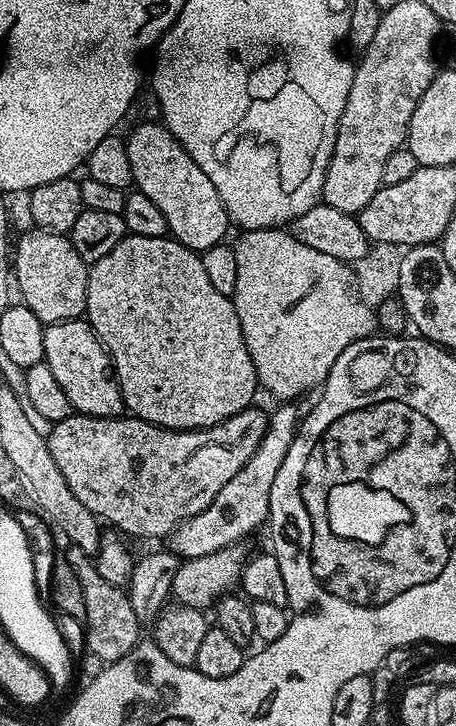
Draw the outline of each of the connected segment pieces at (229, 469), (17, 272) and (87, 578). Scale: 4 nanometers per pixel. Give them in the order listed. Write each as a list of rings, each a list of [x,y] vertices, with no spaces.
[[[253,406],[226,418],[226,422],[209,428],[193,428],[191,432],[177,432],[175,428],[159,428],[145,420],[137,420],[128,414],[119,416],[82,416],[73,414],[55,421],[52,433],[47,433],[48,449],[66,478],[66,486],[74,490],[78,502],[86,506],[101,521],[109,520],[111,527],[125,537],[161,536],[167,538],[183,520],[202,514],[218,490],[250,462],[254,450],[262,442],[268,429],[268,416]]]
[[[31,230],[14,244],[14,284],[20,287],[19,299],[45,326],[79,320],[85,315],[89,265],[78,258],[71,239],[59,232]]]
[[[70,547],[66,559],[78,576],[78,582],[81,583],[85,599],[86,614],[83,618],[83,625],[87,651],[98,654],[99,658],[106,662],[130,654],[133,648],[141,643],[140,629],[142,629],[142,623],[134,614],[127,591],[106,582],[106,579],[98,574],[95,559],[89,553],[83,552],[81,548]]]

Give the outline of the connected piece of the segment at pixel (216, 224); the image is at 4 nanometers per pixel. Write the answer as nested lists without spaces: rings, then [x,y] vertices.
[[[140,122],[129,136],[126,136],[130,154],[130,170],[135,191],[146,194],[166,218],[171,239],[190,251],[202,254],[210,246],[221,243],[230,229],[228,211],[214,190],[214,182],[202,174],[198,162],[186,154],[186,150],[160,122]]]

